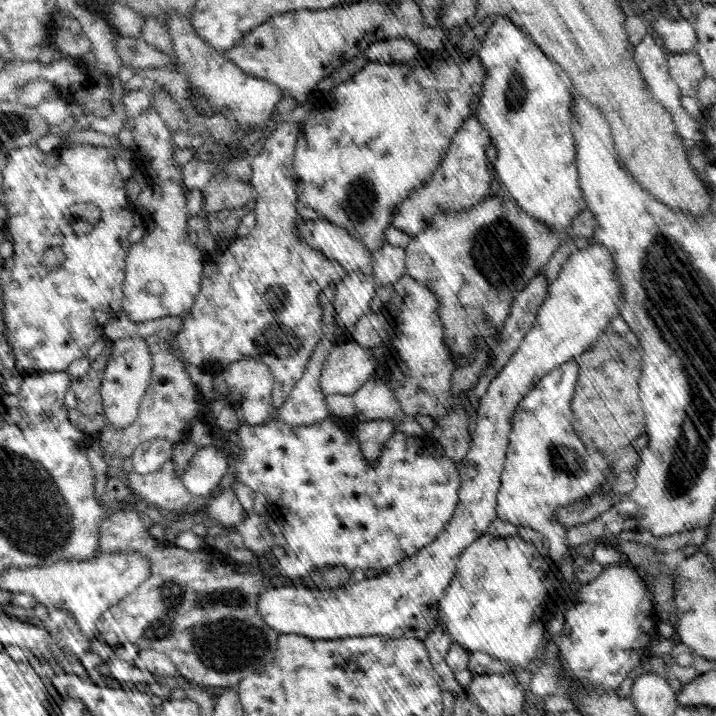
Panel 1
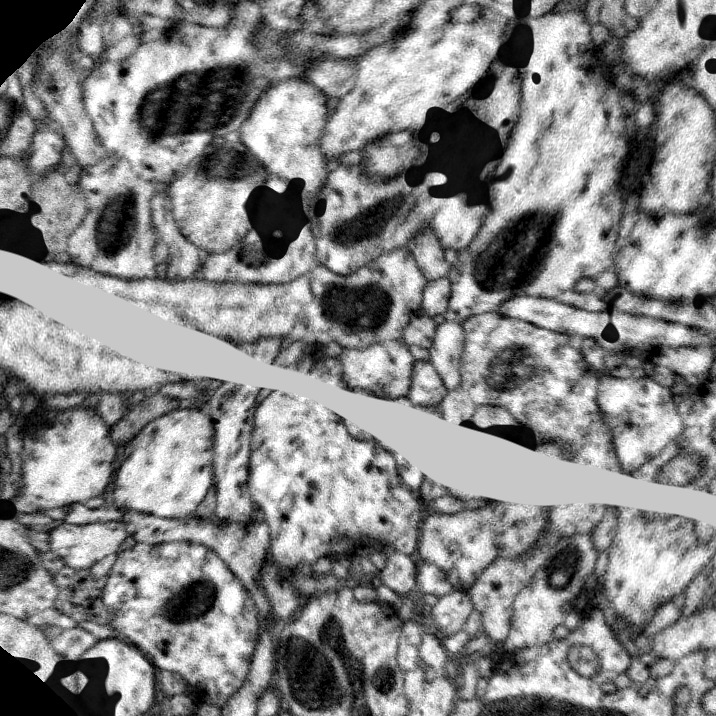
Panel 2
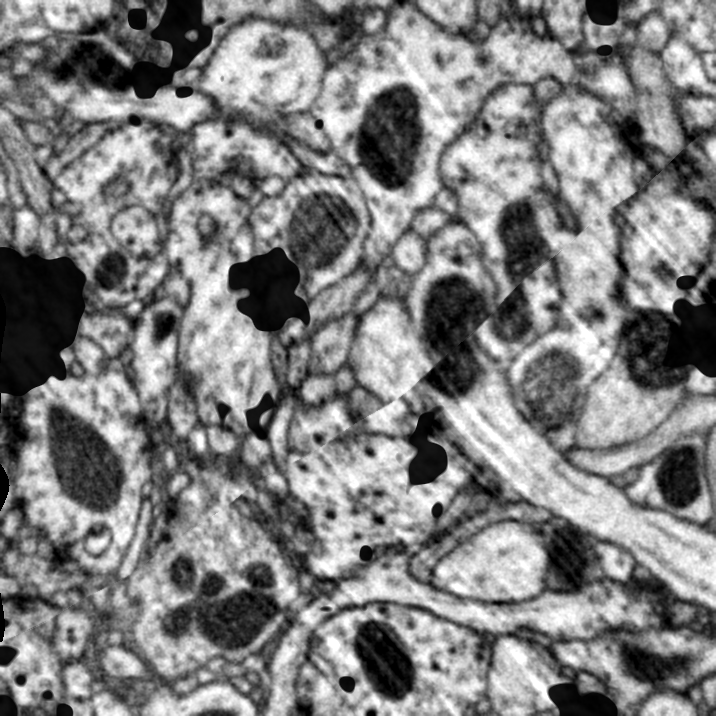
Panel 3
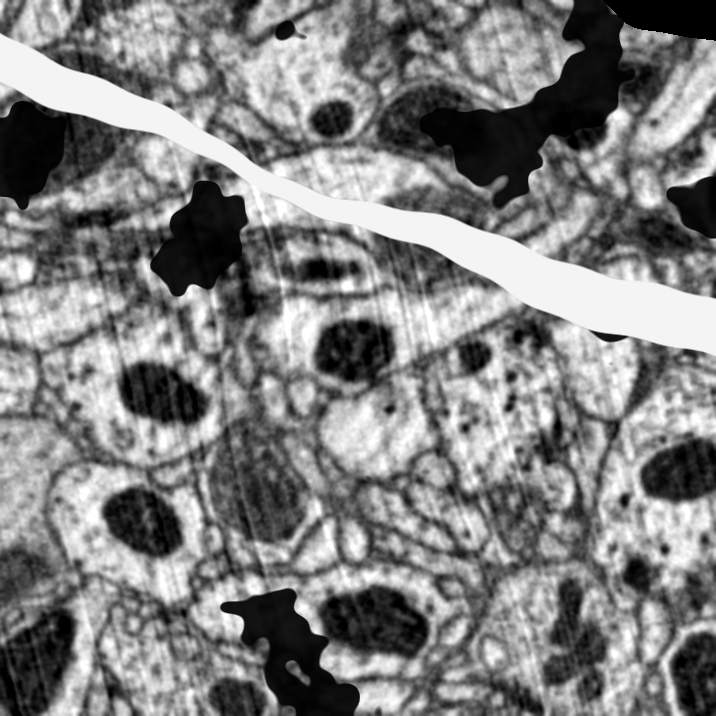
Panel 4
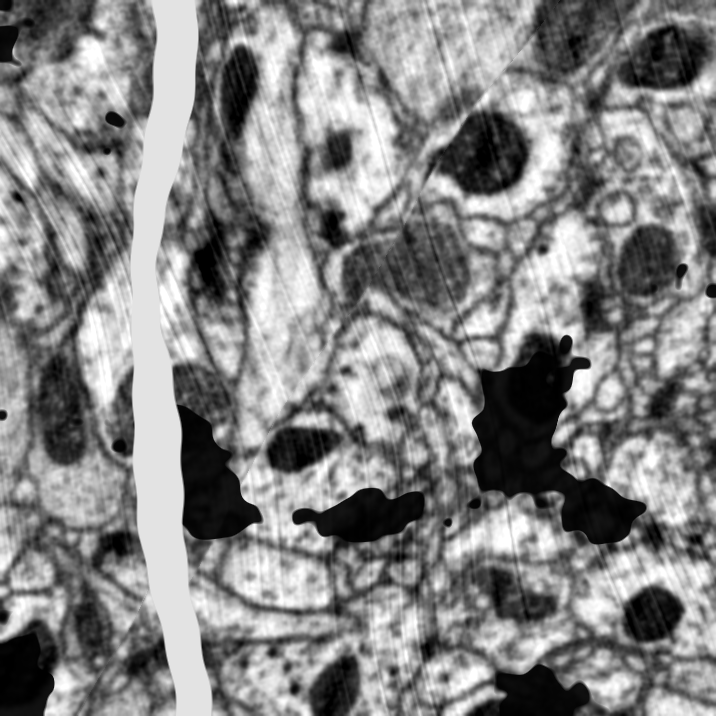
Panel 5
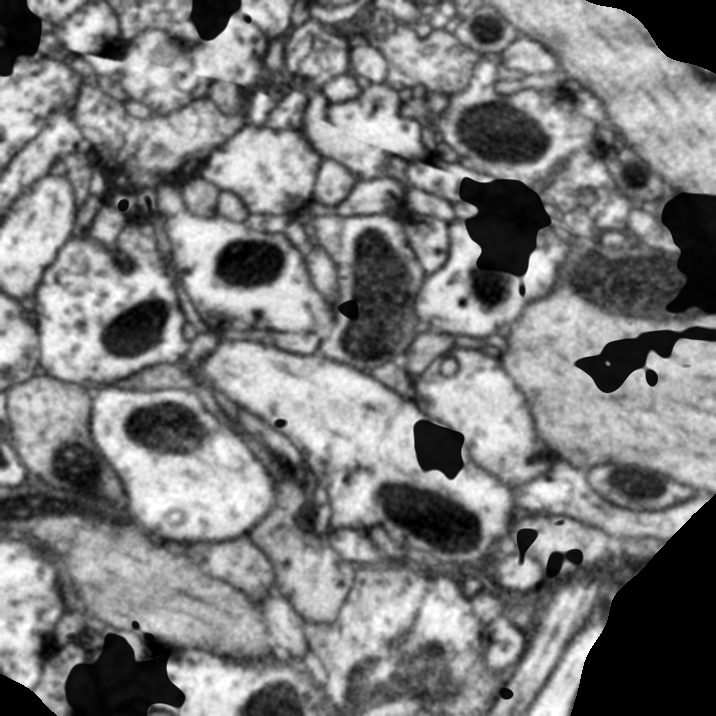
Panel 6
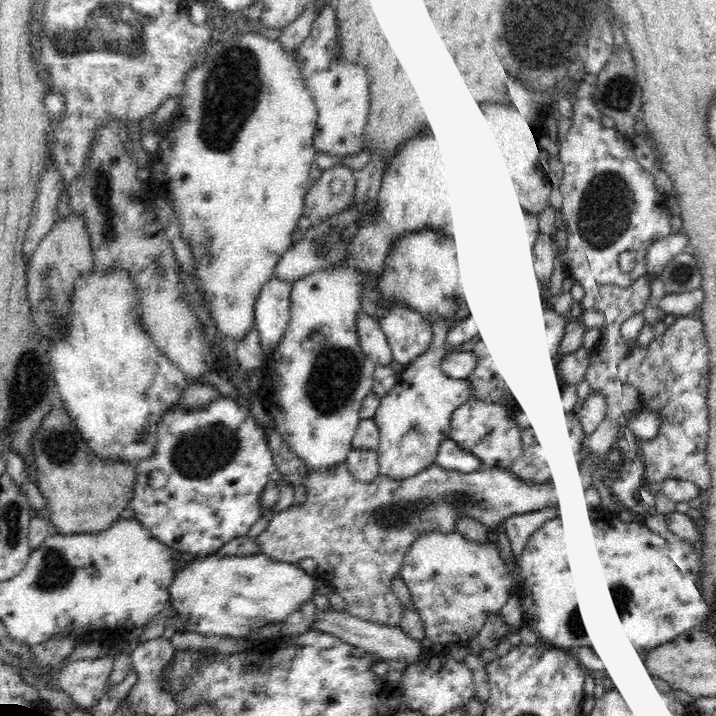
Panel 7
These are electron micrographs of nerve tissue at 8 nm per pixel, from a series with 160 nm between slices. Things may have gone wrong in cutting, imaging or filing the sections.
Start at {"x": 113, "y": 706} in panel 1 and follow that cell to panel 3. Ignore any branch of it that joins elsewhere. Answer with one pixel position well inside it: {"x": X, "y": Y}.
{"x": 115, "y": 715}

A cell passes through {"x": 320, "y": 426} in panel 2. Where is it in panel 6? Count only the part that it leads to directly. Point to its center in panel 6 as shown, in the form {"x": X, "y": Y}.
{"x": 99, "y": 322}

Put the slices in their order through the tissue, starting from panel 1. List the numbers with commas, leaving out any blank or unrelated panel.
1, 2, 3, 4, 5, 6, 7

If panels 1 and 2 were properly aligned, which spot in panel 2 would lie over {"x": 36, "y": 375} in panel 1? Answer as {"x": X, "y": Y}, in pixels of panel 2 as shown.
{"x": 619, "y": 640}

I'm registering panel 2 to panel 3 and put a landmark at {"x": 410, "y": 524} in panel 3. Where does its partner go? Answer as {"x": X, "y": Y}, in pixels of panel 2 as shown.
{"x": 257, "y": 469}

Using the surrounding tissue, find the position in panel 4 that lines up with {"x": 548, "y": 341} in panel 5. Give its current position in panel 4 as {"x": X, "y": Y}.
{"x": 336, "y": 626}

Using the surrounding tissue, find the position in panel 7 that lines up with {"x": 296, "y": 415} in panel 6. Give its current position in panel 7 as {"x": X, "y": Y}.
{"x": 208, "y": 259}

